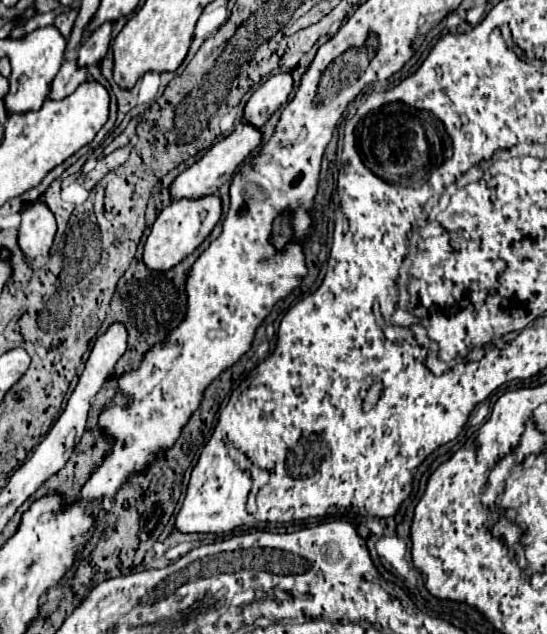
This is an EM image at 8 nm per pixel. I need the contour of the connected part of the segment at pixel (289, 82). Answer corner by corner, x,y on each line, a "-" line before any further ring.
276,74
270,76
248,100
244,108
246,122
252,122
254,126
262,126
280,106
288,102
288,96
292,92
294,80
292,74

